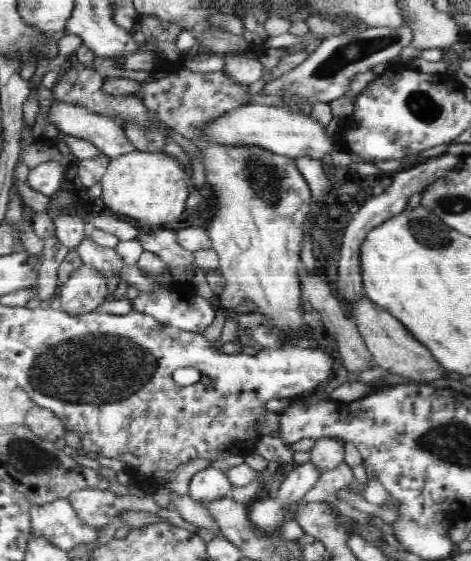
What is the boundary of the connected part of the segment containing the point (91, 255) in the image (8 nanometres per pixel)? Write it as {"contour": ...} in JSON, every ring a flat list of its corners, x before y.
{"contour":[[87,234,77,245,75,251,80,255,84,264,96,268,106,278,106,281,109,277,116,277,119,281,121,280,119,271,126,263,115,249,96,244,94,240,88,238]]}

